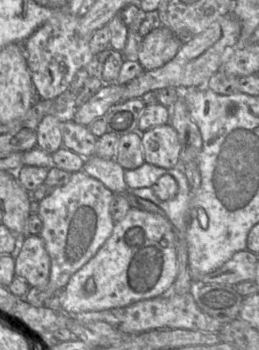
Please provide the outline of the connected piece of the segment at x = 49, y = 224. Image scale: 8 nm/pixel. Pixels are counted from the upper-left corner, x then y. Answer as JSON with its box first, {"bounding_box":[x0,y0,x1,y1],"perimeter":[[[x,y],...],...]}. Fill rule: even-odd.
{"bounding_box":[23,171,114,307],"perimeter":[[[83,171],[71,174],[70,180],[63,186],[54,188],[53,192],[39,201],[38,216],[42,221],[39,237],[44,243],[50,258],[50,273],[46,287],[29,287],[23,299],[34,307],[44,307],[45,300],[57,289],[64,289],[70,277],[85,265],[105,243],[114,226],[110,215],[110,204],[114,194],[100,181]]]}

